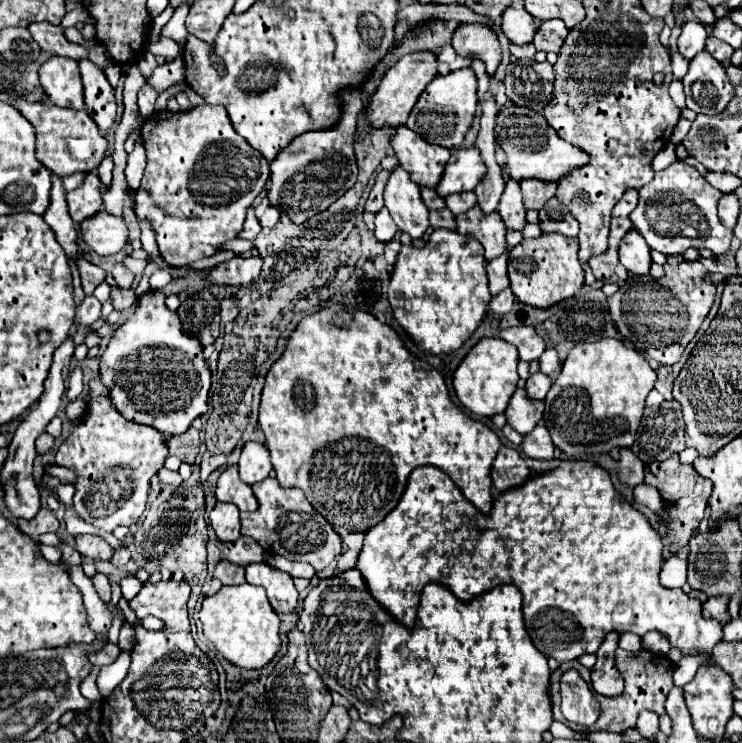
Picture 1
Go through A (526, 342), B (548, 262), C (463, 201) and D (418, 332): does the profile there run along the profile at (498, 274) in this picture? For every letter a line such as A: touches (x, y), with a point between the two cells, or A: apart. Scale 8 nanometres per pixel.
A: apart
B: touches (507, 268)
C: apart
D: touches (487, 278)

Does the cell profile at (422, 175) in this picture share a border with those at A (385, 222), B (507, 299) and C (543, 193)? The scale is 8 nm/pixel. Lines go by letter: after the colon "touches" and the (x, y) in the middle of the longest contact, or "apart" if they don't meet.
A: apart
B: apart
C: apart

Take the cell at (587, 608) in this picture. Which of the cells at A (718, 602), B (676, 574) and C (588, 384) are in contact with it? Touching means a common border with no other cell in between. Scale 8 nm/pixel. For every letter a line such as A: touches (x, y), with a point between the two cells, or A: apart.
A: touches (705, 616)
B: touches (661, 583)
C: touches (580, 458)

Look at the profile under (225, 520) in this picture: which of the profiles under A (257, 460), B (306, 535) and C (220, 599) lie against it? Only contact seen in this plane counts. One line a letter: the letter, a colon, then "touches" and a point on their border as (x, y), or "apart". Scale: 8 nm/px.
A: apart
B: touches (240, 522)
C: apart

